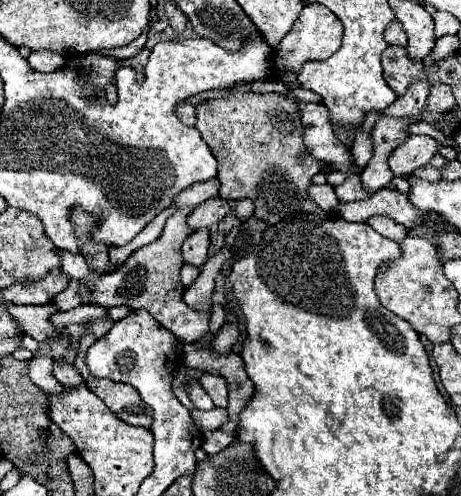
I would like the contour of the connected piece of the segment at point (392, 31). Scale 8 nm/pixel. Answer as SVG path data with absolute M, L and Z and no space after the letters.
M393 21L387 29L385 29L385 41L389 45L399 45L399 47L407 47L407 35L403 31L403 25L399 21Z

